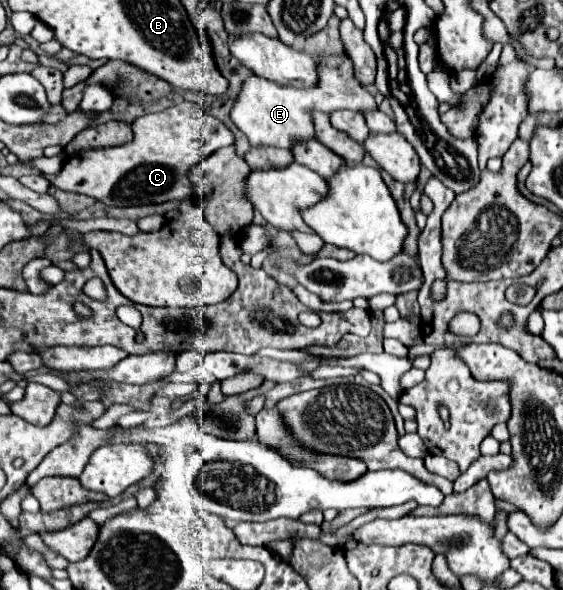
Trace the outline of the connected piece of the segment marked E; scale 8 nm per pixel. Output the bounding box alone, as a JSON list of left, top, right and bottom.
[232,56,376,150]

